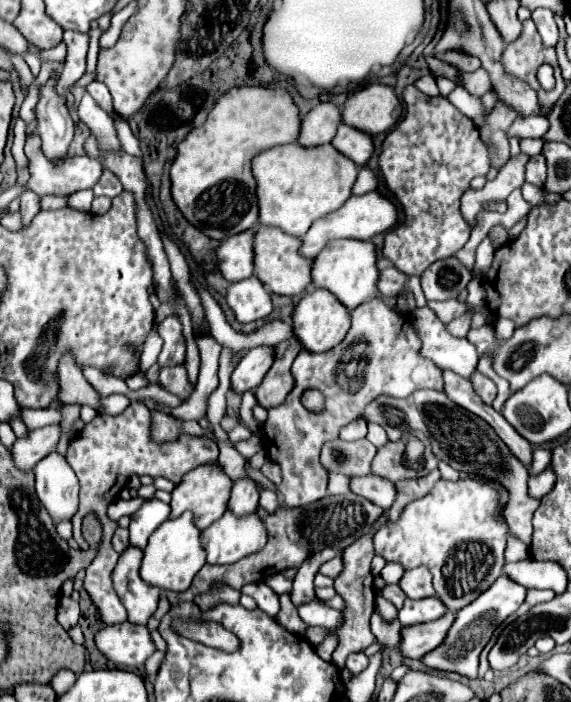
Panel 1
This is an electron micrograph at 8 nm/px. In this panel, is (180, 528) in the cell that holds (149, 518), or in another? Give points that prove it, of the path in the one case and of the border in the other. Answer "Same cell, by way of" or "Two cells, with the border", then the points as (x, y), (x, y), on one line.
Two cells, with the border (143, 549), (145, 548), (145, 545), (148, 543), (150, 536), (166, 520), (169, 519)

